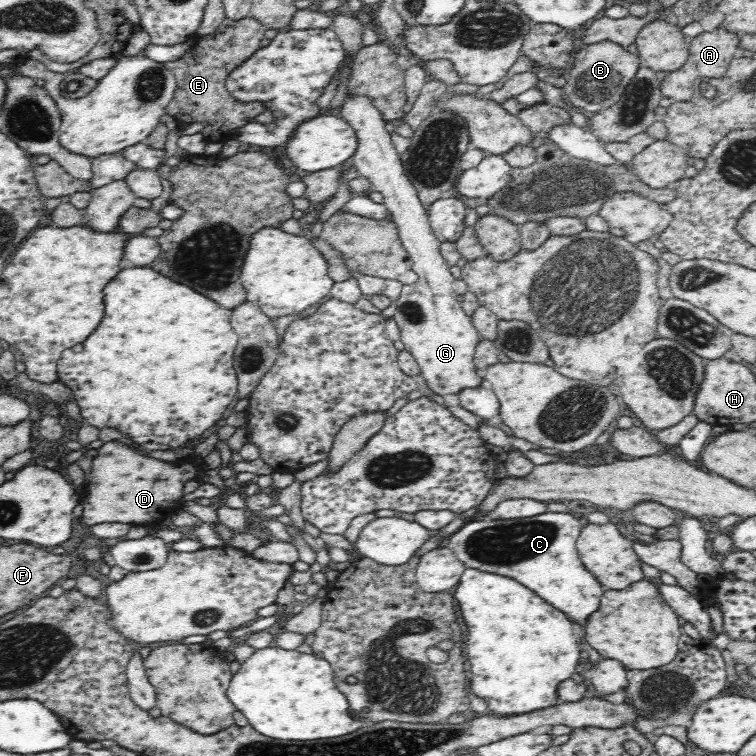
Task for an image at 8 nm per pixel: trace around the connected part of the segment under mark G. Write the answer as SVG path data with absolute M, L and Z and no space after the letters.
M347 94L343 107L336 113L355 130L357 136L357 149L349 164L358 170L360 176L372 181L372 190L383 194L384 206L392 215L401 243L409 252L413 271L417 274L416 282L404 285L396 301L397 308L392 319L402 332L401 341L419 365L420 374L426 379L430 391L444 397L460 394L460 390L480 388L483 380L476 375L477 367L474 365L480 334L462 305L458 304L457 297L456 308L436 308L452 306L452 298L457 294L452 292L455 278L439 251L441 242L430 226L427 209L405 172L401 152L394 147L387 122L382 119L371 98L362 94Z

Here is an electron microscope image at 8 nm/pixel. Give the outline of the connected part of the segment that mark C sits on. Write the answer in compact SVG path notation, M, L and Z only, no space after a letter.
M549 511L528 518L468 520L458 531L448 537L447 547L452 549L452 552L467 568L494 572L494 574L504 574L508 578L516 578L526 588L534 590L553 609L566 613L572 622L585 625L587 618L596 609L600 608L603 591L602 585L586 569L577 551L577 538L580 536L583 524L583 518L580 516Z

